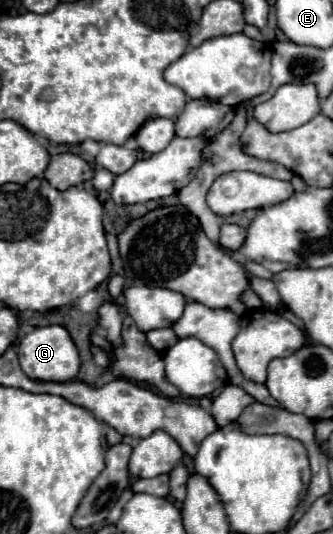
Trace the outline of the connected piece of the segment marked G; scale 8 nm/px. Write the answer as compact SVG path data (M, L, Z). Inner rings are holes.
M60 325L36 327L32 333L22 337L18 343L18 359L20 359L22 371L30 379L38 379L38 381L70 381L76 377L80 367L78 349L70 339L68 331Z

